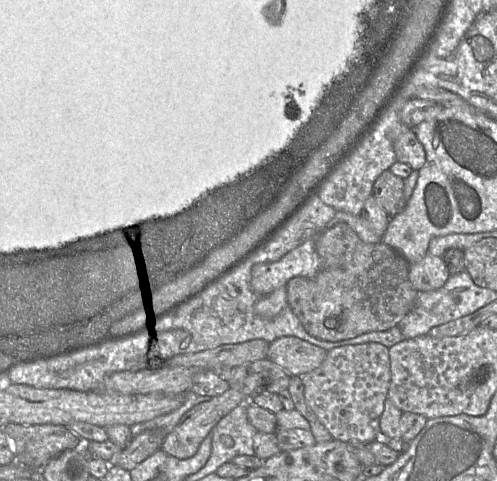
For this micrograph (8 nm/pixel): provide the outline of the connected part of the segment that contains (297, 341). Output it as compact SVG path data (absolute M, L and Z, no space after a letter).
M284 336L269 344L268 359L291 376L303 376L318 368L327 356L323 348L295 336Z

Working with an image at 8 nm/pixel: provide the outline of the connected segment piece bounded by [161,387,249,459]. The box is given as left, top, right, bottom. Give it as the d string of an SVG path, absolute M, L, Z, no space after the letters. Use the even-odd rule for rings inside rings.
M230 387L222 395L195 405L165 436L161 449L179 459L192 457L218 421L248 401L240 391Z

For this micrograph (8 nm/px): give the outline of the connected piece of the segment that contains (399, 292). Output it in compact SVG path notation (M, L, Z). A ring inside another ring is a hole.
M339 223L318 239L316 242L316 250L321 260L321 268L317 275L312 278L294 277L289 280L286 285L288 305L300 320L304 329L311 336L324 341L338 342L341 340L357 337L367 332L386 331L394 326L398 326L403 318L413 308L418 291L412 286L409 280L411 264L399 252L386 245L382 241L376 244L365 243L359 238L356 232L348 224Z

